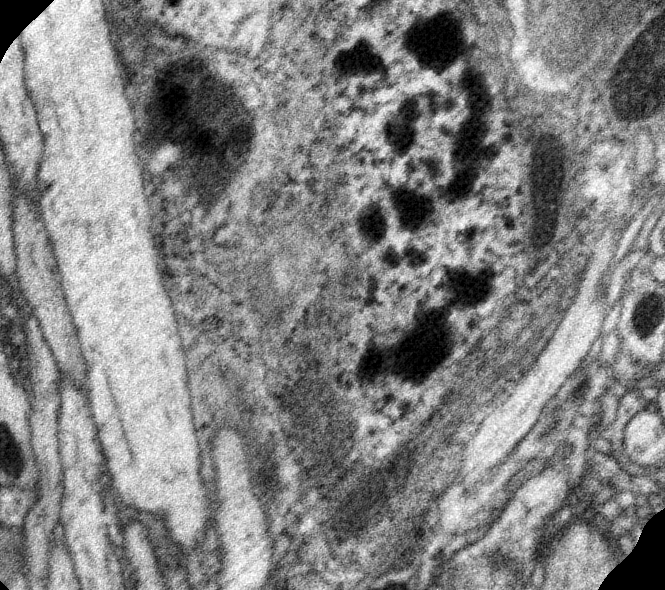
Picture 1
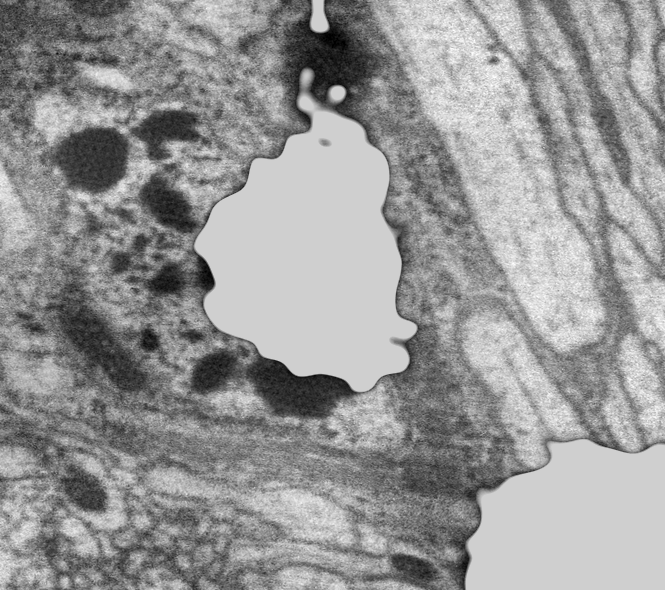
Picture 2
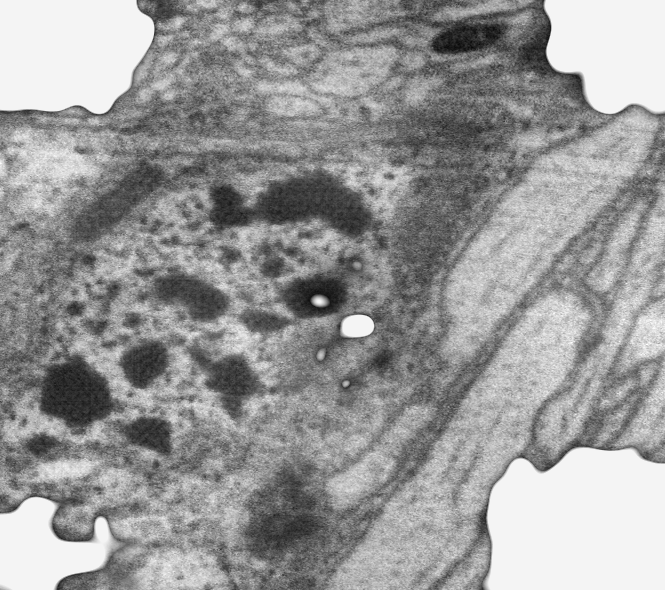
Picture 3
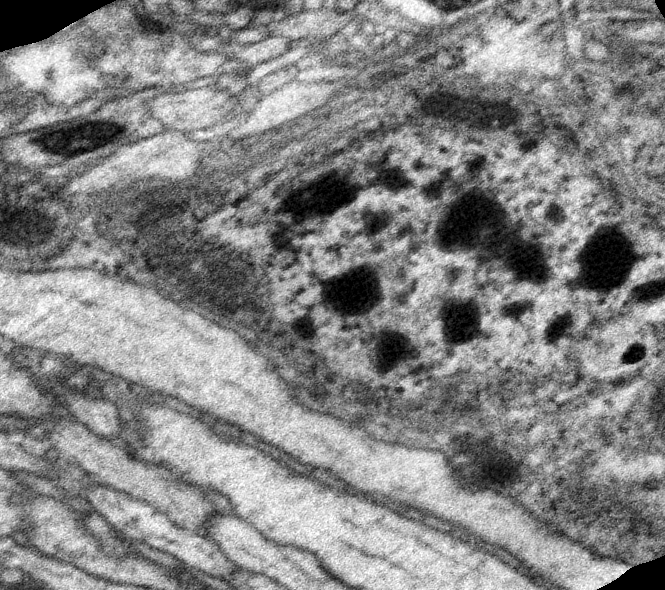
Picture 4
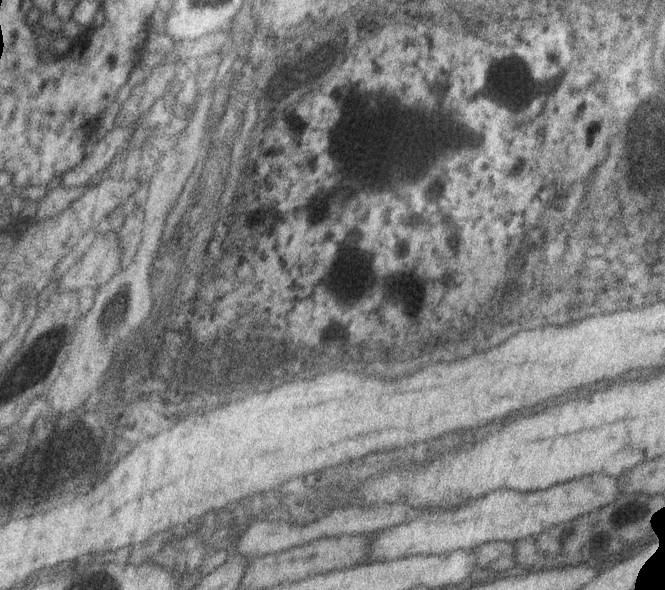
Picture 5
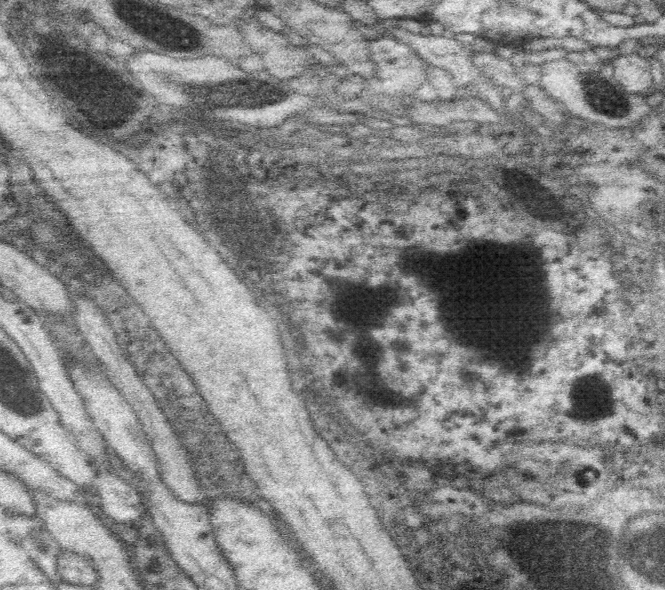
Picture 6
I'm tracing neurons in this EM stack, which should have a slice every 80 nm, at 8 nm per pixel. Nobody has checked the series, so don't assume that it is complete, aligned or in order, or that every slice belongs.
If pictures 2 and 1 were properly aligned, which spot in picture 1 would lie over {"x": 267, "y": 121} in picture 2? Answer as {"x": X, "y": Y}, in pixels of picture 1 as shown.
{"x": 276, "y": 118}

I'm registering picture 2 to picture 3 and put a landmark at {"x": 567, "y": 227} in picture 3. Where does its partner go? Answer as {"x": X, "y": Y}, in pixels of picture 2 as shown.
{"x": 554, "y": 400}

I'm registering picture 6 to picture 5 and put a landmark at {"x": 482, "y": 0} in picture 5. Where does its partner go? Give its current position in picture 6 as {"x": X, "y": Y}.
{"x": 659, "y": 346}

